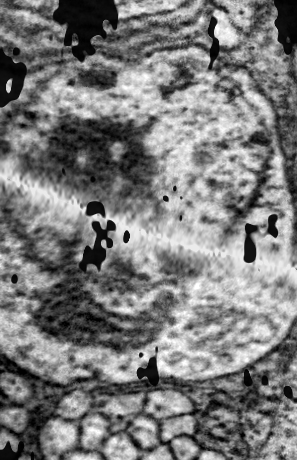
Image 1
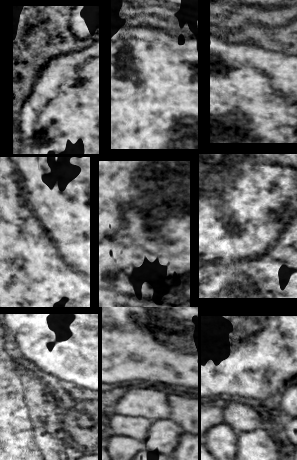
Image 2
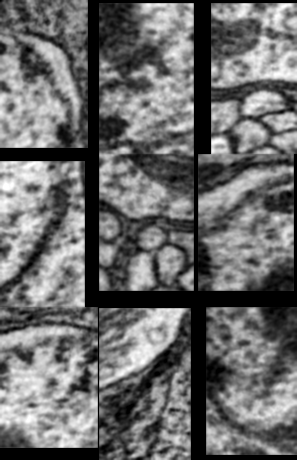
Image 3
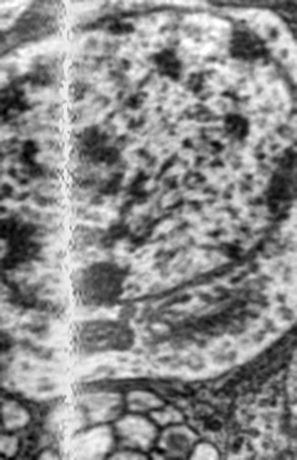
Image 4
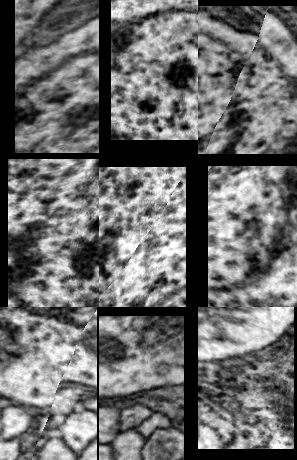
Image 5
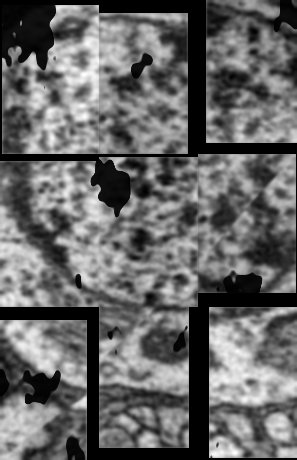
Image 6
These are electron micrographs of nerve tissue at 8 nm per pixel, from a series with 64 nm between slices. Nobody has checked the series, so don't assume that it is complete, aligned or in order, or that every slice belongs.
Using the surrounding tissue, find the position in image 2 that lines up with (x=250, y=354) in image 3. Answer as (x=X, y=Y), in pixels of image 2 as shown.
(x=250, y=192)

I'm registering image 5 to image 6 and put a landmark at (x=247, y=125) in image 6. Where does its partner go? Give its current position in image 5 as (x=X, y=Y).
(x=75, y=166)

